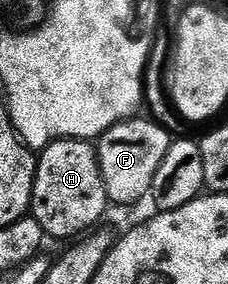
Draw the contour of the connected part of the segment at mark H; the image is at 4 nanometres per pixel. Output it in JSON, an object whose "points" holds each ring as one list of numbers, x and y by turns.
{"points":[[61,138,50,142,35,163,35,183,31,197,30,217,41,224,44,235,75,240,98,227,103,213,109,209,103,177,99,171,99,155,90,141]]}

